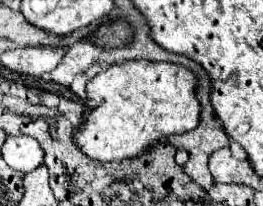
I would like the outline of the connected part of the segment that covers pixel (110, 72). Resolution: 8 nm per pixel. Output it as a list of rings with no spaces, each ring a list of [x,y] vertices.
[[[127,60],[121,64],[113,64],[87,82],[87,110],[83,112],[83,122],[73,132],[73,142],[87,158],[97,162],[113,162],[143,156],[155,142],[165,140],[171,134],[183,134],[197,128],[201,112],[201,104],[195,96],[197,86],[197,76],[189,68],[179,64],[149,60]]]

